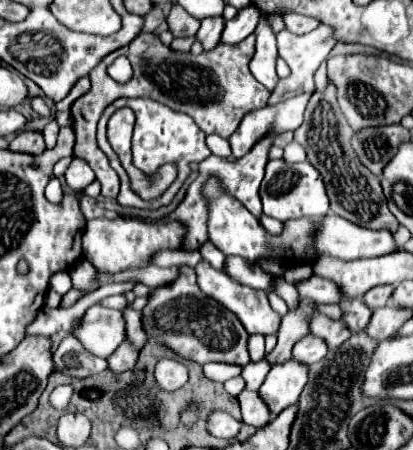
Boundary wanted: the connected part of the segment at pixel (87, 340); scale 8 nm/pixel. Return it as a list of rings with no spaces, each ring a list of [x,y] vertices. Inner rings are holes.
[[[99,304],[91,306],[87,310],[87,316],[83,316],[83,324],[75,328],[75,336],[83,340],[83,346],[91,354],[99,358],[109,358],[111,352],[115,352],[125,340],[123,312]]]

